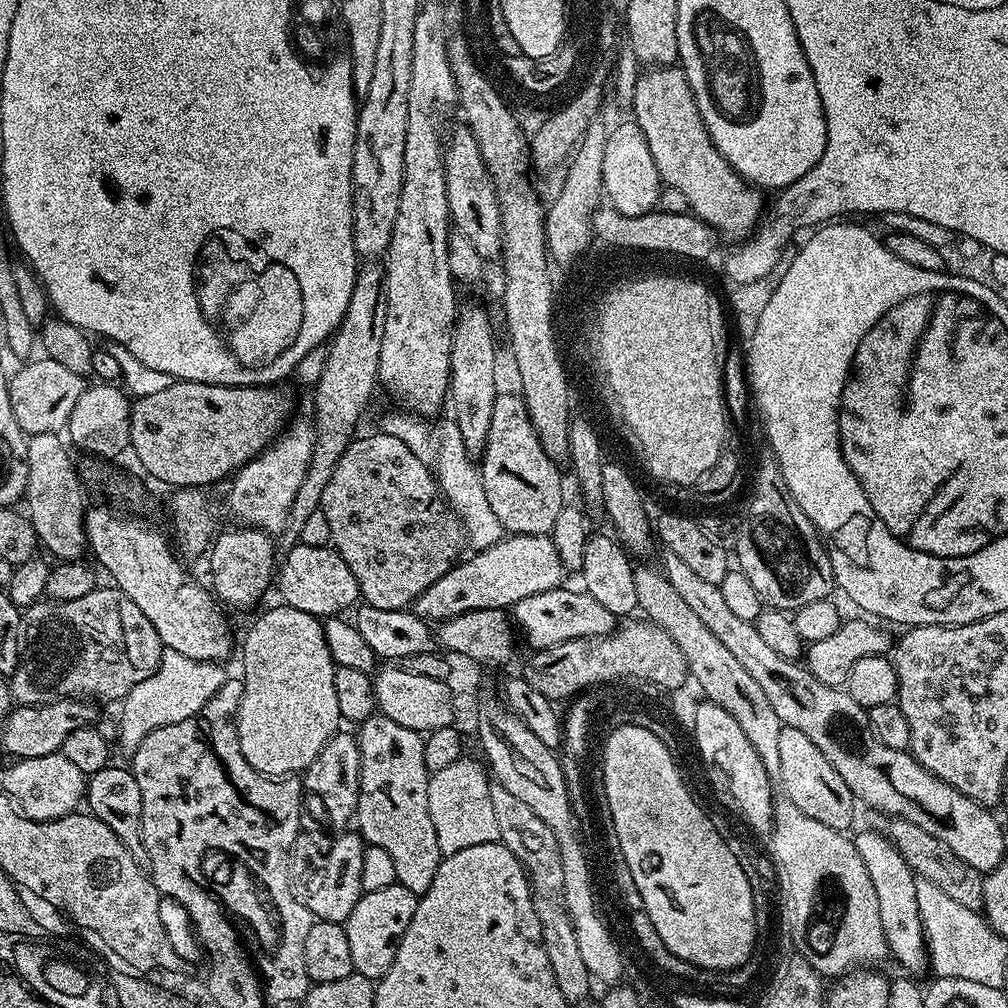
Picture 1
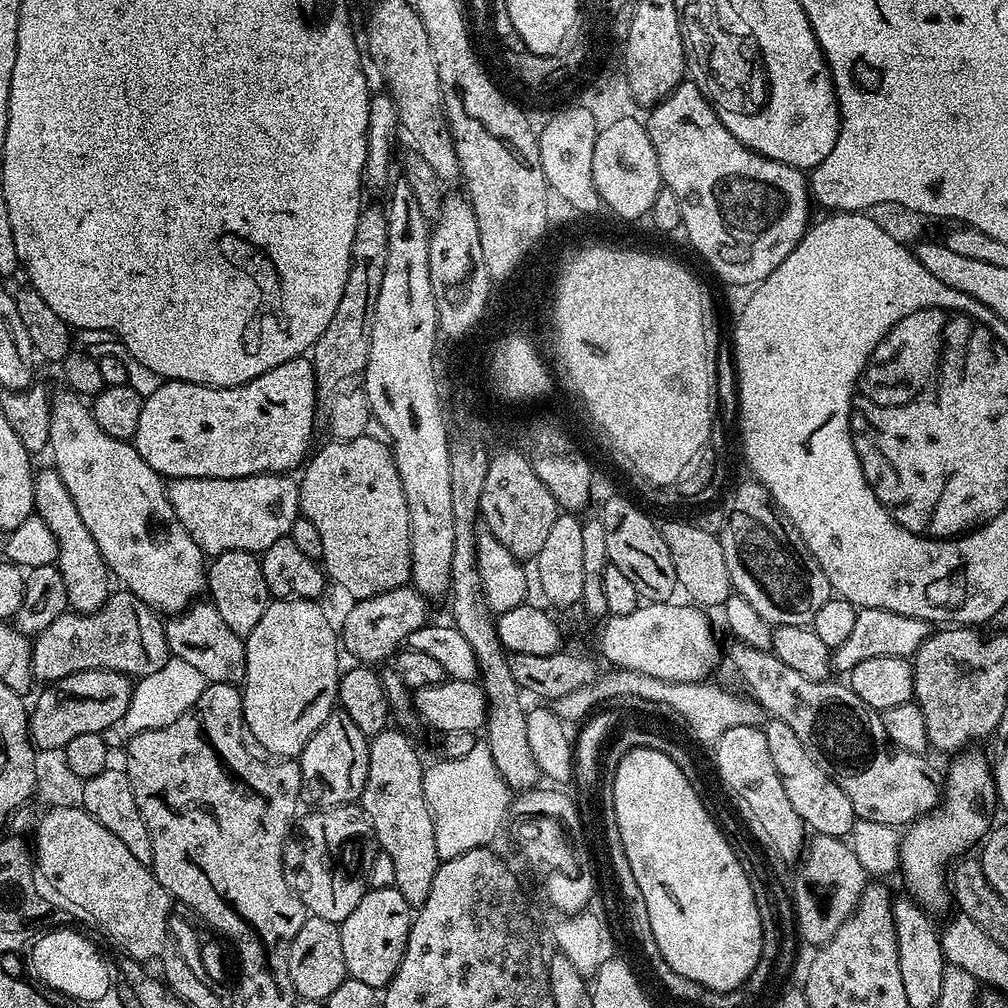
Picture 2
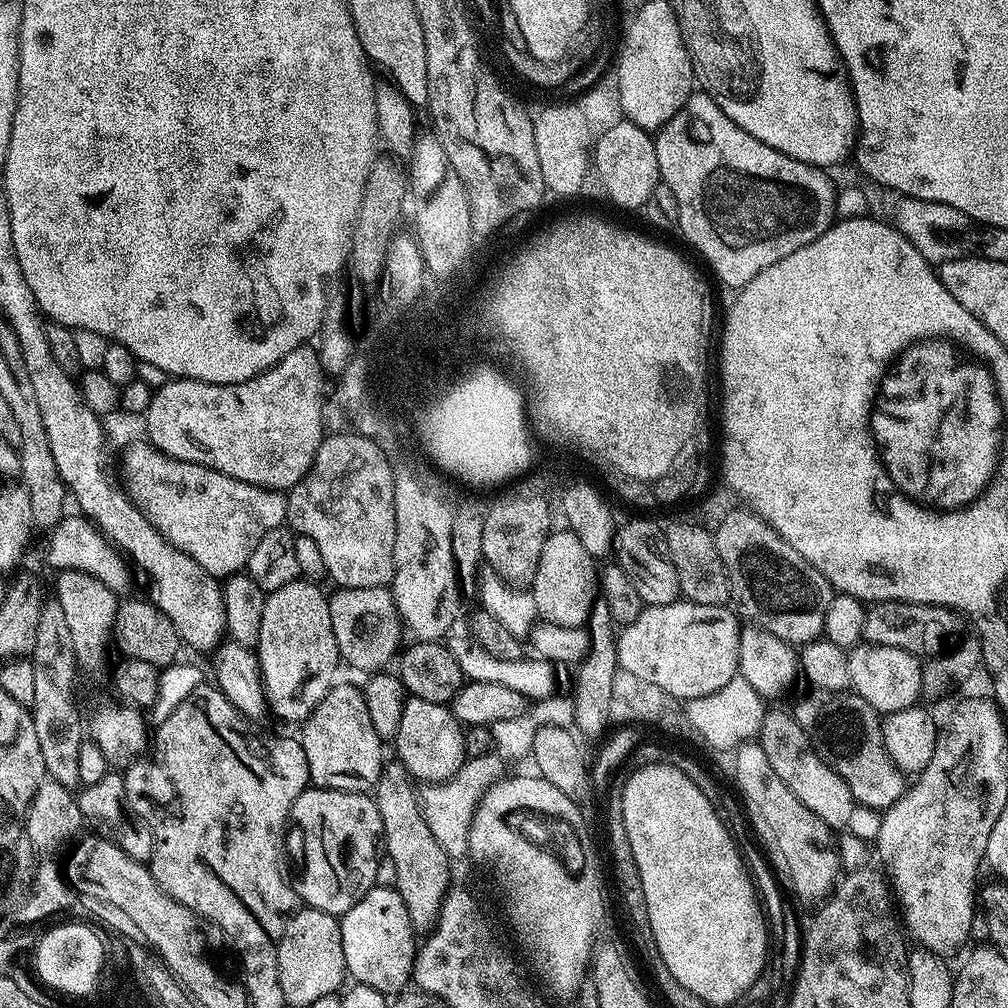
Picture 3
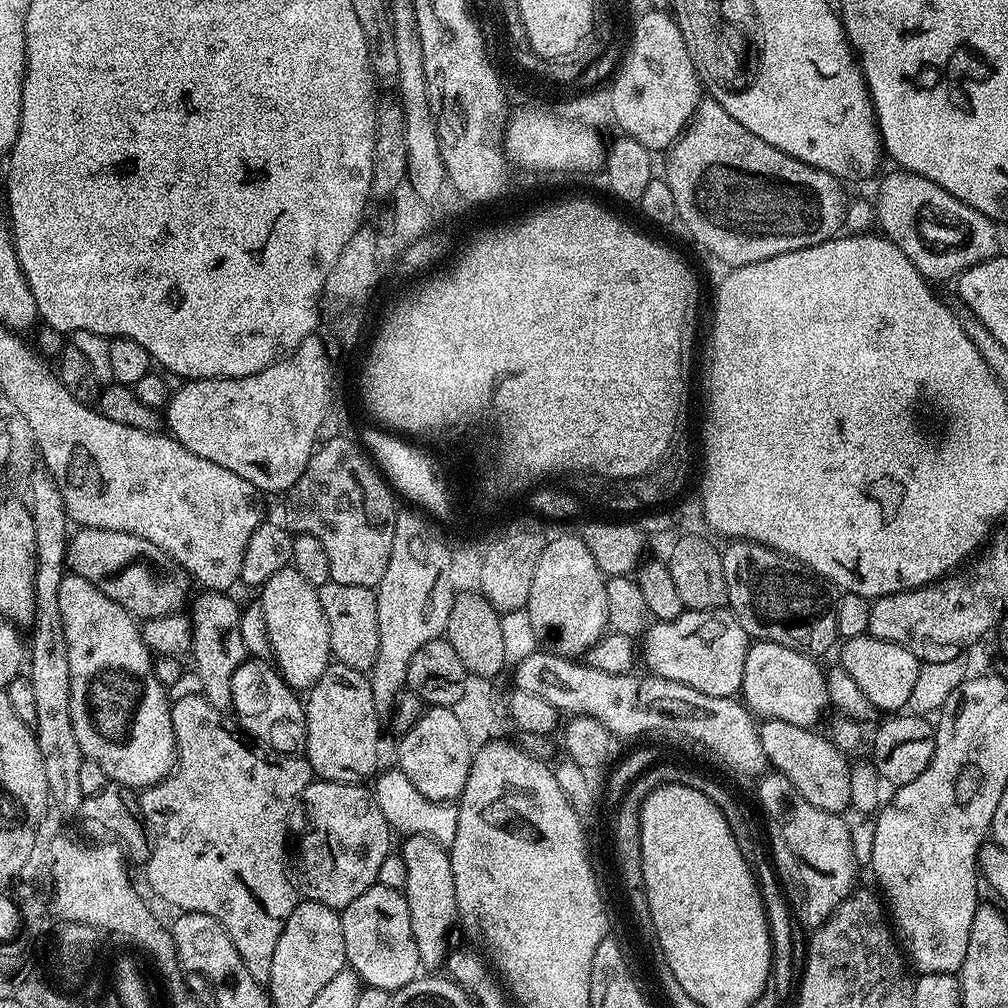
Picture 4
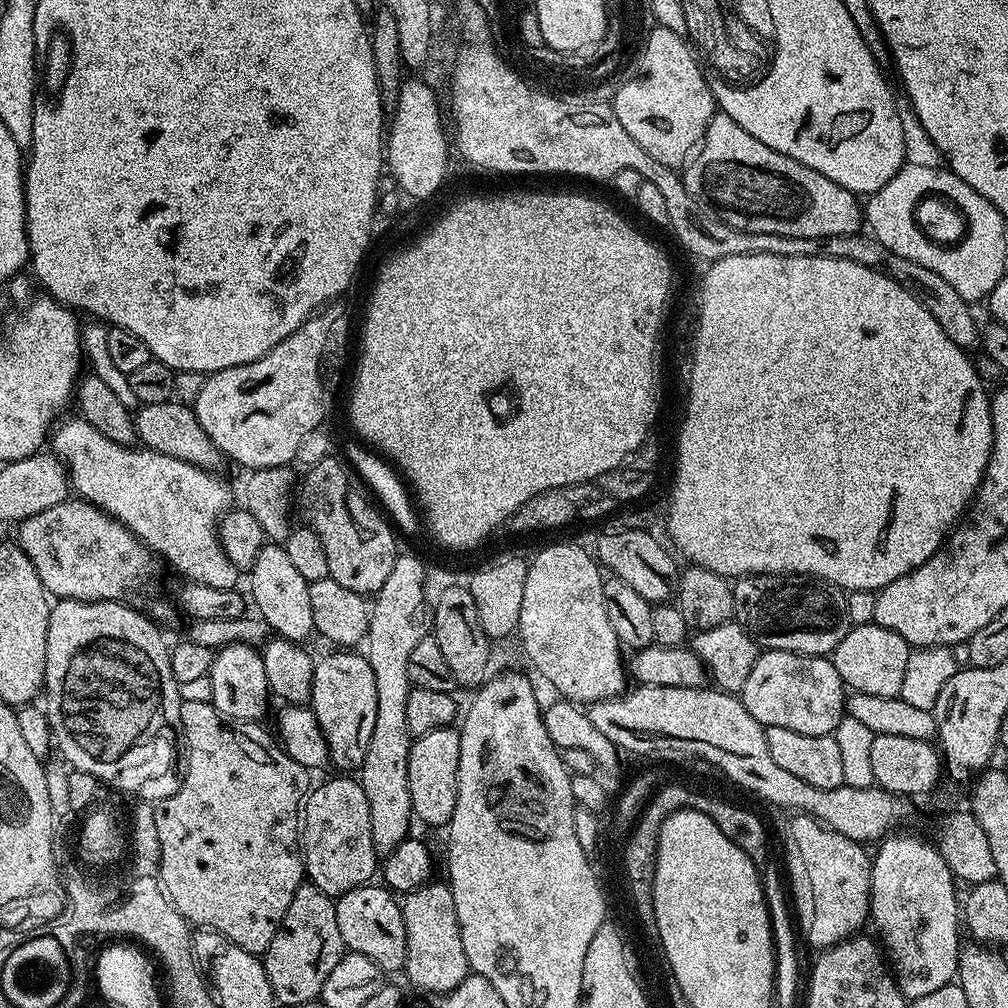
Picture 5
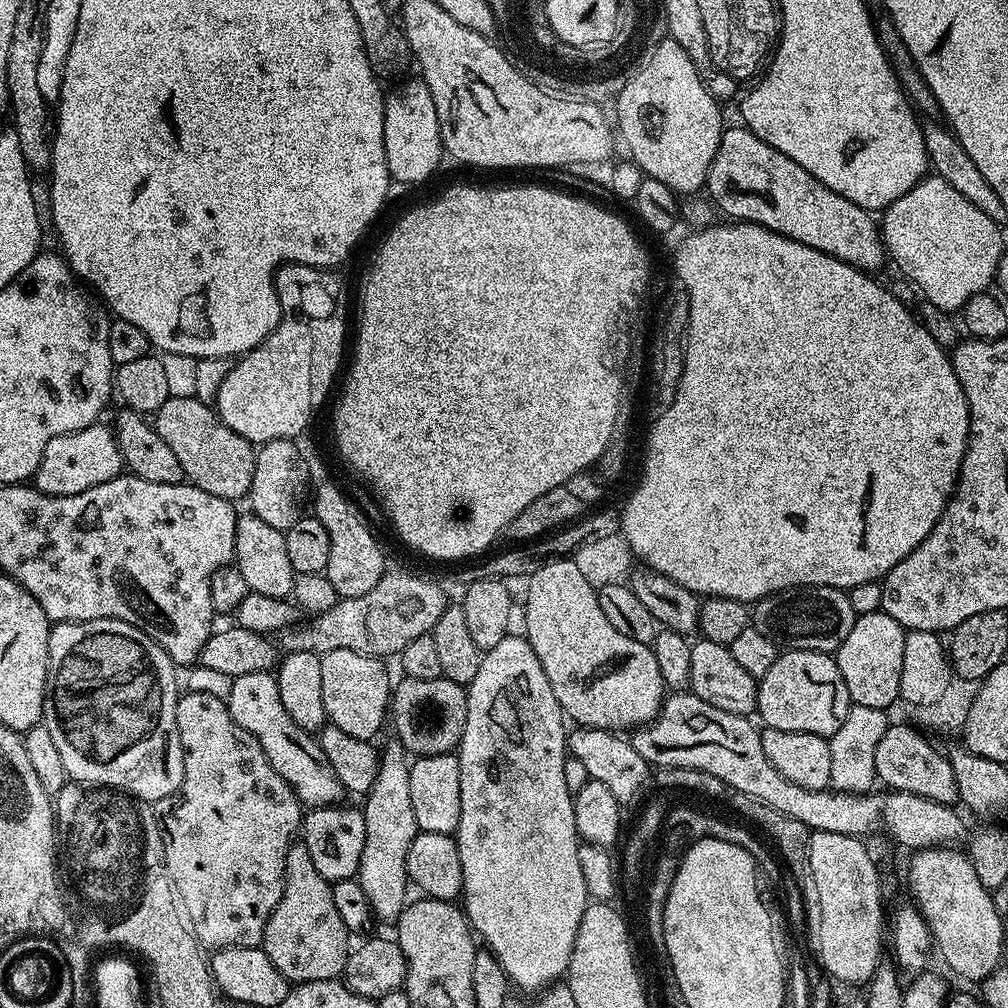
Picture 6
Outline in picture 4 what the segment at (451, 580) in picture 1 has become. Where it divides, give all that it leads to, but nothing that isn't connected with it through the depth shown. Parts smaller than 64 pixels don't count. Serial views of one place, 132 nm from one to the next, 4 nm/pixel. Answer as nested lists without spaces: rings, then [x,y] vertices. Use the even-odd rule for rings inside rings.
[[[333,580],[319,585],[322,614],[330,626],[330,650],[335,663],[368,674],[378,658],[378,602],[375,591],[366,586],[346,586]]]

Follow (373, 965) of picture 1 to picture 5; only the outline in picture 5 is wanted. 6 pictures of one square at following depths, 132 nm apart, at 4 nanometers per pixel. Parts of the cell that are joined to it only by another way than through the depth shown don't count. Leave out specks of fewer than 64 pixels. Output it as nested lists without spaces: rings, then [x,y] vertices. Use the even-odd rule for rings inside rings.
[[[369,882],[338,897],[338,931],[342,933],[347,951],[366,954],[366,958],[370,958],[385,974],[399,973],[406,962],[404,910],[401,901],[387,887],[377,884]]]

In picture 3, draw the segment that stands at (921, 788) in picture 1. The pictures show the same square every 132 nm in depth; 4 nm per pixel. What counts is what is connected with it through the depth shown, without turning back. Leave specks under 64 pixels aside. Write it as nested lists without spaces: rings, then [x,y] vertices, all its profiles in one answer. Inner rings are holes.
[[[812,690],[809,693],[805,700],[798,701],[794,707],[798,726],[802,726],[804,732],[816,739],[816,753],[840,775],[846,786],[850,786],[850,794],[857,805],[886,810],[898,802],[906,787],[906,776],[896,769],[890,754],[886,754],[886,746],[882,742],[881,713],[851,690]],[[835,732],[836,736],[832,736]]]

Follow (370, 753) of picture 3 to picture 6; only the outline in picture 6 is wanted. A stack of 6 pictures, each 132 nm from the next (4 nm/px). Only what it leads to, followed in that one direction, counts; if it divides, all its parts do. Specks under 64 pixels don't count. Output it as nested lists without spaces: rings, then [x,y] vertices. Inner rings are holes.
[[[330,650],[320,656],[322,662],[322,702],[326,702],[328,720],[350,738],[371,741],[386,724],[390,712],[390,680],[379,656],[354,654],[354,650]]]

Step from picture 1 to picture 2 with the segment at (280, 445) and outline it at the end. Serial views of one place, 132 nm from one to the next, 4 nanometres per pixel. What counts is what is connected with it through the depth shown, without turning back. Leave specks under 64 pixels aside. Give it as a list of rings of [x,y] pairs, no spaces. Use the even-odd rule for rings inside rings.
[[[261,472],[258,476],[242,478],[182,478],[172,480],[167,489],[176,517],[182,526],[186,526],[190,538],[194,538],[200,549],[212,558],[230,550],[263,554],[267,548],[274,546],[274,542],[285,539],[291,533],[294,522],[300,516],[300,485],[292,474]]]

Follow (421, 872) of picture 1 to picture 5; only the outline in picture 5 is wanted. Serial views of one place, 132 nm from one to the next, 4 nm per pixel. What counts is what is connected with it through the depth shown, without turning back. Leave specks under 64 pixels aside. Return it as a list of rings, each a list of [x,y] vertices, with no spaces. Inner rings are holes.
[[[436,883],[423,884],[421,888],[407,893],[402,900],[406,922],[406,962],[402,972],[408,975],[409,982],[416,990],[424,994],[454,990],[470,974],[466,950],[462,950],[462,930],[458,926],[458,910],[454,910],[454,894],[447,883]]]

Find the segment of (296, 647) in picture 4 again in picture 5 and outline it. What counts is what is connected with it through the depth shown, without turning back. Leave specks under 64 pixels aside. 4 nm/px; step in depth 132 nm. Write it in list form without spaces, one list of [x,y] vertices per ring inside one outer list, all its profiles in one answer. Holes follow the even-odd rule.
[[[275,542],[265,543],[250,569],[250,576],[255,611],[268,624],[269,629],[277,636],[283,636],[285,640],[307,641],[307,636],[313,635],[315,629],[314,610],[310,608],[308,589],[310,581],[298,574],[298,569],[292,565],[284,547]]]

